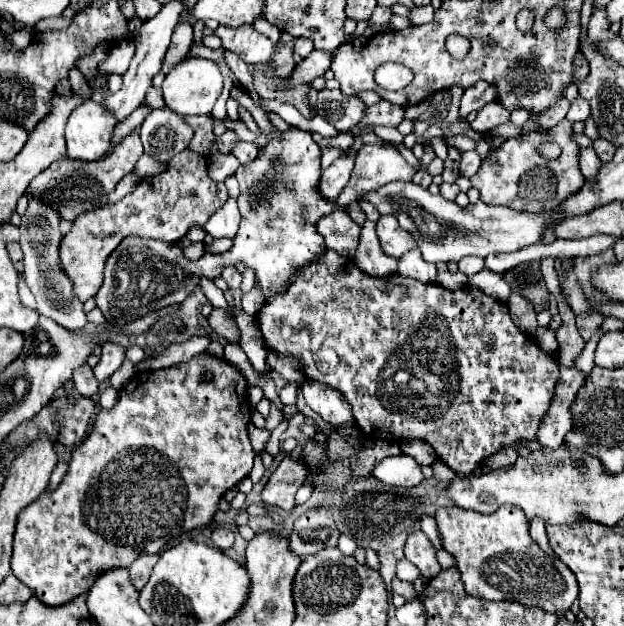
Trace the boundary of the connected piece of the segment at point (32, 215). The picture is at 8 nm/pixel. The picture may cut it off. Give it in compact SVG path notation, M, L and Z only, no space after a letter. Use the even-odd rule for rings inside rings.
M27 197L27 199L29 199L29 207L21 215L19 243L25 255L23 277L25 277L27 287L37 299L37 311L43 317L53 319L57 325L61 325L67 331L83 329L89 323L83 311L83 303L75 301L73 285L71 281L67 281L67 273L59 269L59 241L63 239L63 233L59 231L59 223L61 223L59 213L55 213L55 209L51 209L45 201L39 201L39 197Z

